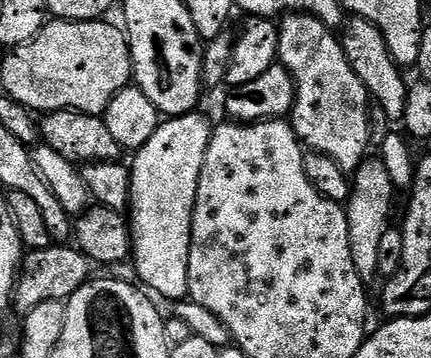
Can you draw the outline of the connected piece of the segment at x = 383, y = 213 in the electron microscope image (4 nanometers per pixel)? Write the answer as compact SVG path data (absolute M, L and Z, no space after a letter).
M373 156L362 162L360 168L352 175L349 201L344 203L347 236L351 236L351 260L355 260L355 272L359 272L362 282L366 284L372 283L372 278L378 277L379 243L383 232L390 225L393 194L395 195L393 181L380 157Z

